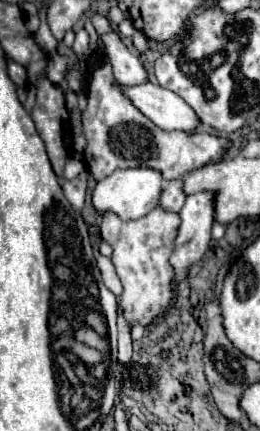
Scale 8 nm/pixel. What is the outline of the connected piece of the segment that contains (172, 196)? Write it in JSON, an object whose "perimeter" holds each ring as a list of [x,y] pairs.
{"perimeter":[[[175,179],[175,181],[169,181],[167,187],[163,189],[161,193],[161,207],[167,209],[167,211],[181,211],[183,203],[185,203],[187,195],[183,193],[183,179]]]}

